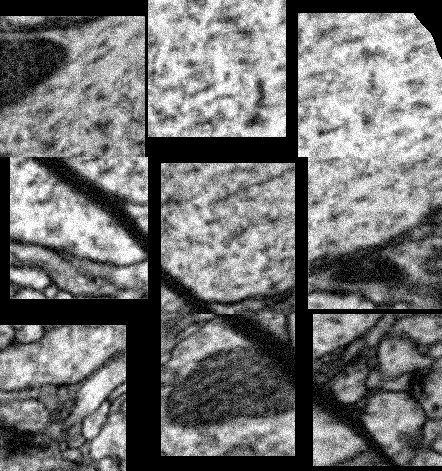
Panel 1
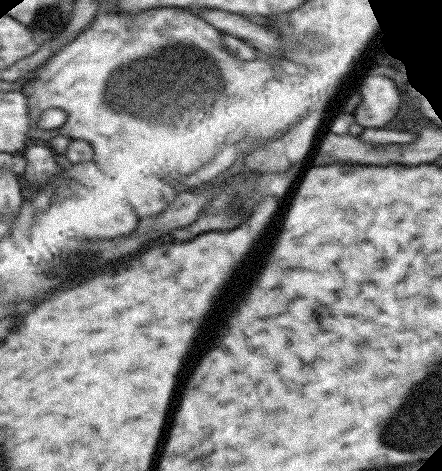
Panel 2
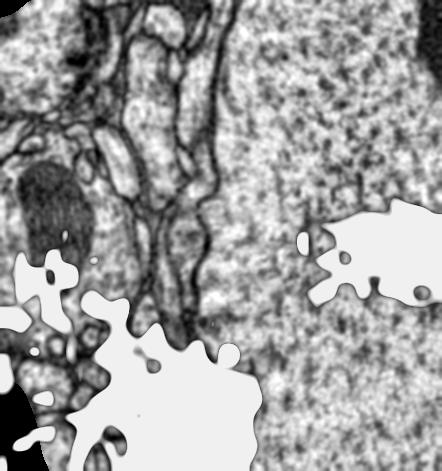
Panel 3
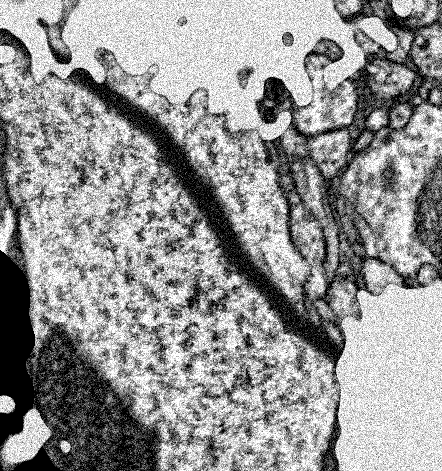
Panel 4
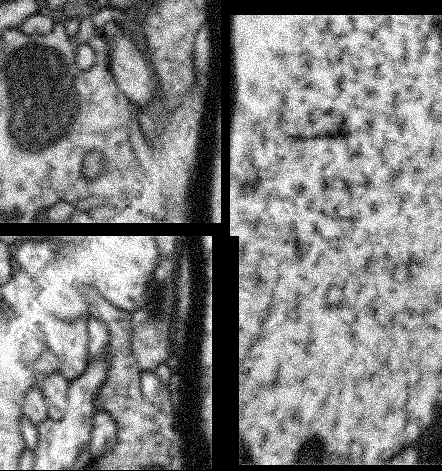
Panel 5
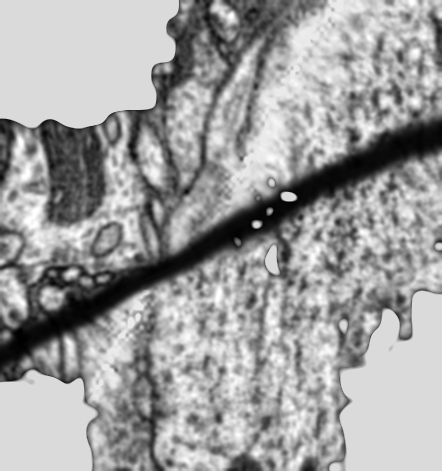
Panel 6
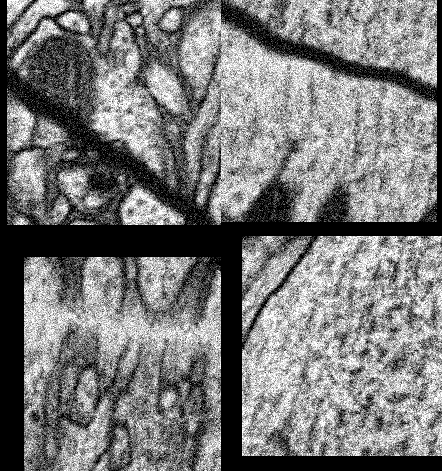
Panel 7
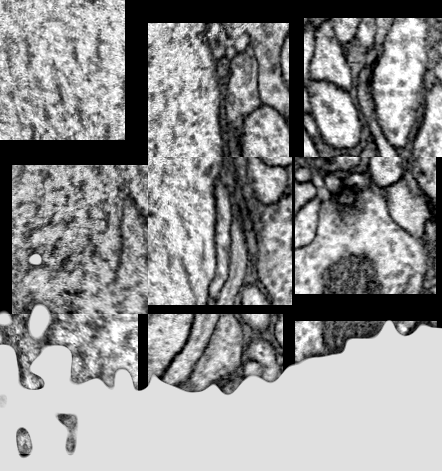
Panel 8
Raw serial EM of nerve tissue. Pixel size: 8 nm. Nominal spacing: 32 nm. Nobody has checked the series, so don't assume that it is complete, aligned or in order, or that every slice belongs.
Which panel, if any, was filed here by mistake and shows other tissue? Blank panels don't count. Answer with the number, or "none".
none

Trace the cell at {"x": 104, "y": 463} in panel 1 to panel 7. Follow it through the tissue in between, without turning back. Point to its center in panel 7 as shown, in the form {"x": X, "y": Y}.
{"x": 75, "y": 22}

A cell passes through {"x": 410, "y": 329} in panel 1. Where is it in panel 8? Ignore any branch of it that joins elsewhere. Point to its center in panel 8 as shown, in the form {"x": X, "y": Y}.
{"x": 327, "y": 65}

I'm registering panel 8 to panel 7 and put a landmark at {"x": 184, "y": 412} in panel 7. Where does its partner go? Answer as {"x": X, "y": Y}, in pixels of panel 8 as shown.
{"x": 225, "y": 36}

